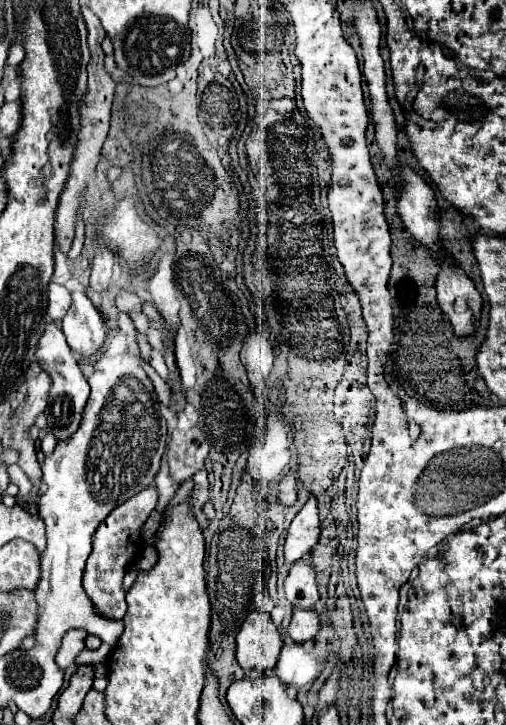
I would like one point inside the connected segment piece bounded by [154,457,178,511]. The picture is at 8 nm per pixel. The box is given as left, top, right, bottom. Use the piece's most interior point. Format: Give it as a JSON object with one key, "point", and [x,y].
{"point":[166,487]}

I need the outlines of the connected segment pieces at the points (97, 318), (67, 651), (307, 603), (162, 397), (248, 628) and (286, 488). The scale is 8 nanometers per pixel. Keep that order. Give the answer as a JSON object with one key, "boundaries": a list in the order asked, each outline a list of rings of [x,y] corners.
{"boundaries":[[[[84,291],[72,293],[72,305],[62,319],[62,331],[70,349],[84,359],[96,355],[98,349],[104,345],[106,331],[102,313]]],[[[70,629],[60,645],[60,667],[72,667],[76,665],[76,655],[84,649],[84,639],[86,639],[86,629]]],[[[300,561],[290,567],[290,573],[284,581],[284,593],[286,599],[292,603],[296,609],[312,611],[314,605],[318,603],[318,587],[316,587],[316,573],[310,563]]],[[[141,358],[141,366],[146,371],[148,377],[150,378],[155,392],[158,395],[158,399],[165,406],[168,406],[171,402],[171,390],[168,384],[158,375],[155,369],[146,360]]],[[[262,609],[248,613],[240,625],[236,635],[236,661],[242,669],[274,669],[274,623]]],[[[286,475],[280,483],[278,483],[278,499],[282,505],[290,507],[296,501],[296,475]]]]}

